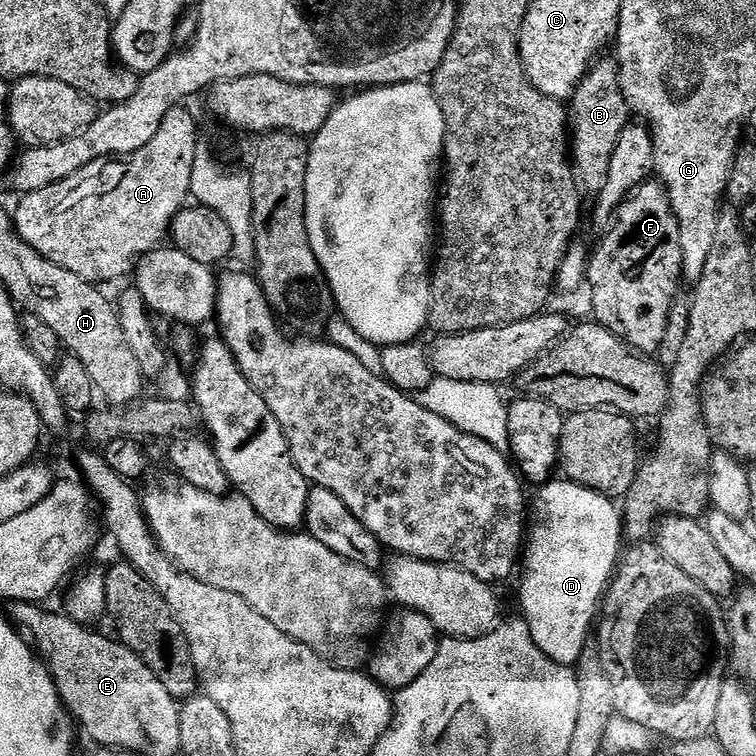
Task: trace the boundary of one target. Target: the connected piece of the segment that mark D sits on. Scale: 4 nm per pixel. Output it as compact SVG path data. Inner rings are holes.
M556 478L551 482L543 485L539 489L540 496L531 497L530 500L530 519L526 524L526 543L522 548L522 572L524 568L524 577L520 580L520 608L524 611L522 620L529 624L530 634L533 635L534 642L542 652L553 659L554 662L564 665L575 665L583 656L586 645L589 643L588 631L593 631L594 621L598 616L598 609L601 607L604 594L610 587L610 581L618 567L618 561L622 556L622 547L620 548L620 540L624 536L624 526L622 523L622 512L619 507L616 508L609 497L604 496L600 492L596 492L593 488L587 488L581 484L573 484L567 478Z

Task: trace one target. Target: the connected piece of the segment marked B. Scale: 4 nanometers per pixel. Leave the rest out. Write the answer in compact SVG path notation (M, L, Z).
M589 70L585 74L583 83L576 88L576 93L573 94L570 101L570 152L572 156L580 152L580 156L574 160L574 172L581 181L596 180L595 182L603 182L606 174L610 174L610 158L614 158L614 150L618 146L618 137L622 135L622 130L630 122L630 113L626 98L622 94L619 71L596 71Z

